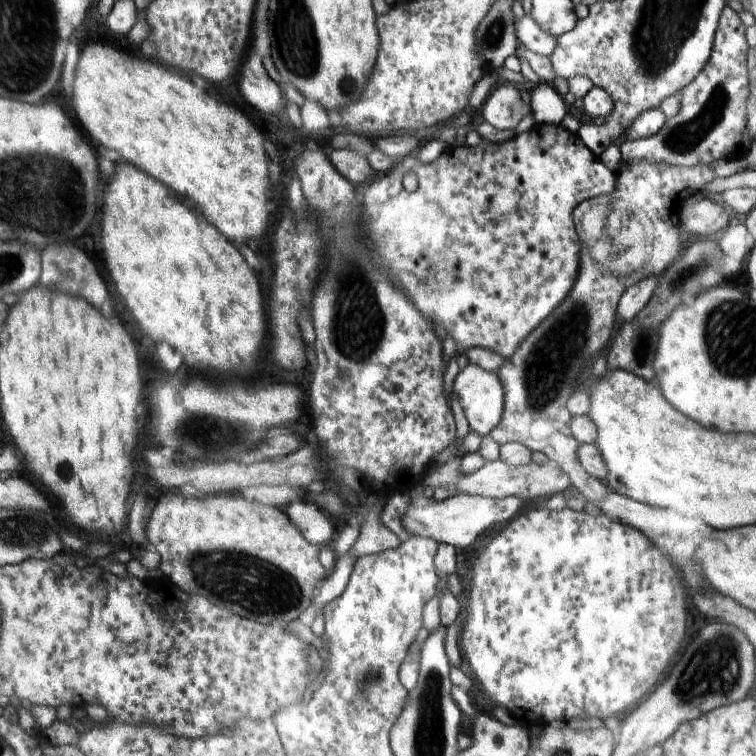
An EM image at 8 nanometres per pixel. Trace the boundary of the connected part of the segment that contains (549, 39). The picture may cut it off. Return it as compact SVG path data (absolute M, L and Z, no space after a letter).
M524 15L516 18L516 38L520 46L524 46L536 54L550 57L556 47L554 36L550 36L548 32L544 32L530 15Z

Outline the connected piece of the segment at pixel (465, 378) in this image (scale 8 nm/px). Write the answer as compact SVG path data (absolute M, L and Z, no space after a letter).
M468 363L468 365L460 371L453 383L454 394L457 395L460 406L468 420L469 432L476 432L480 436L487 436L496 426L500 425L503 420L504 406L506 399L504 398L503 382L496 376L495 372L486 372L476 364Z

